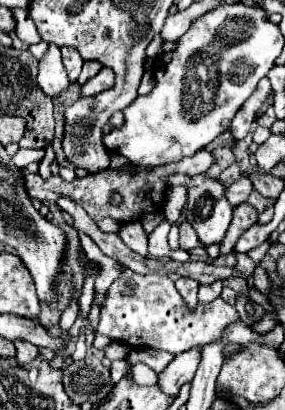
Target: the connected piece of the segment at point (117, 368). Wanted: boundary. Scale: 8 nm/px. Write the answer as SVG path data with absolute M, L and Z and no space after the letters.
M125 359L112 361L110 366L111 381L116 384L126 375L128 363Z

